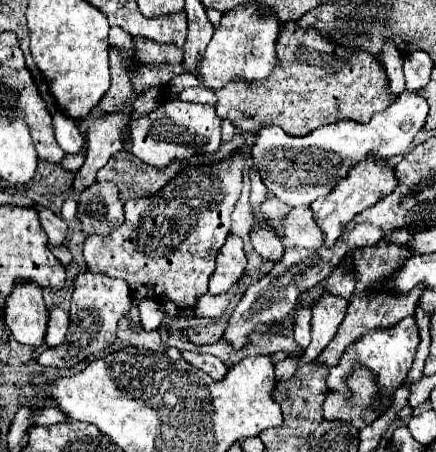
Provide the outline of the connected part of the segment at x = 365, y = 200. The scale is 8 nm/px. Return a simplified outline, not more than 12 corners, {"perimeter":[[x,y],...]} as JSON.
{"perimeter":[[383,159],[351,169],[311,205],[333,247],[355,215],[389,195],[395,173]]}

